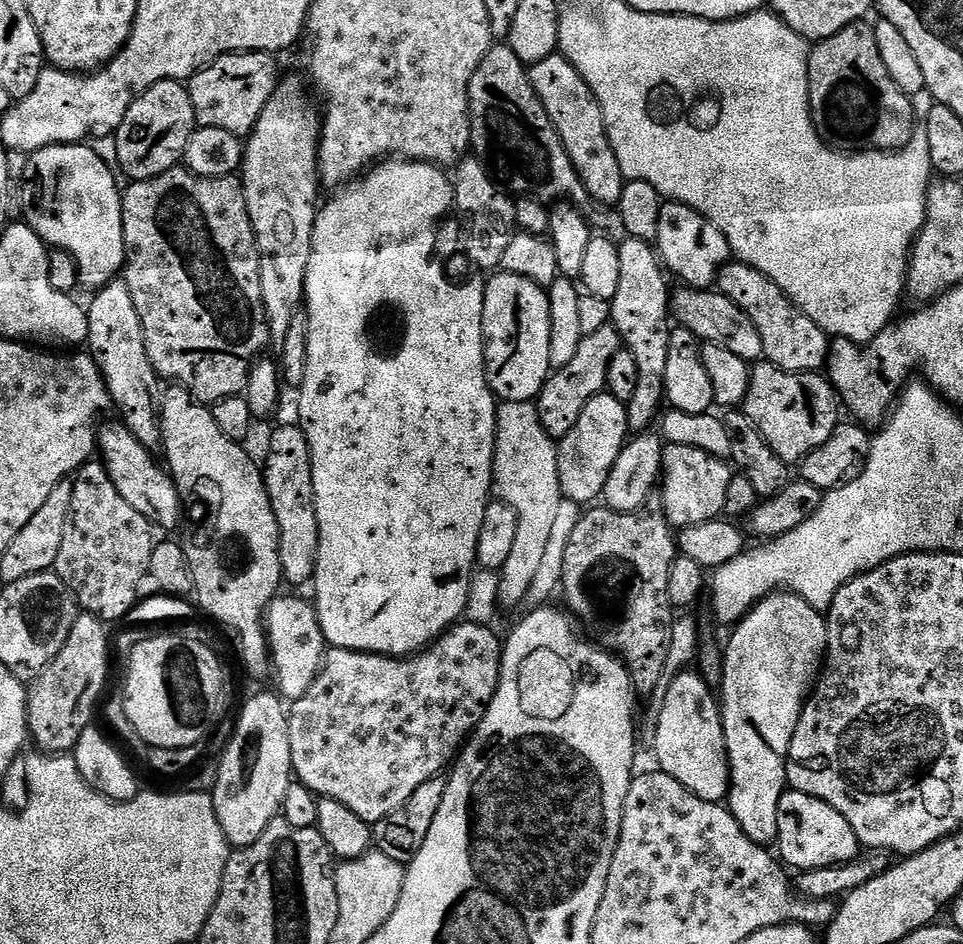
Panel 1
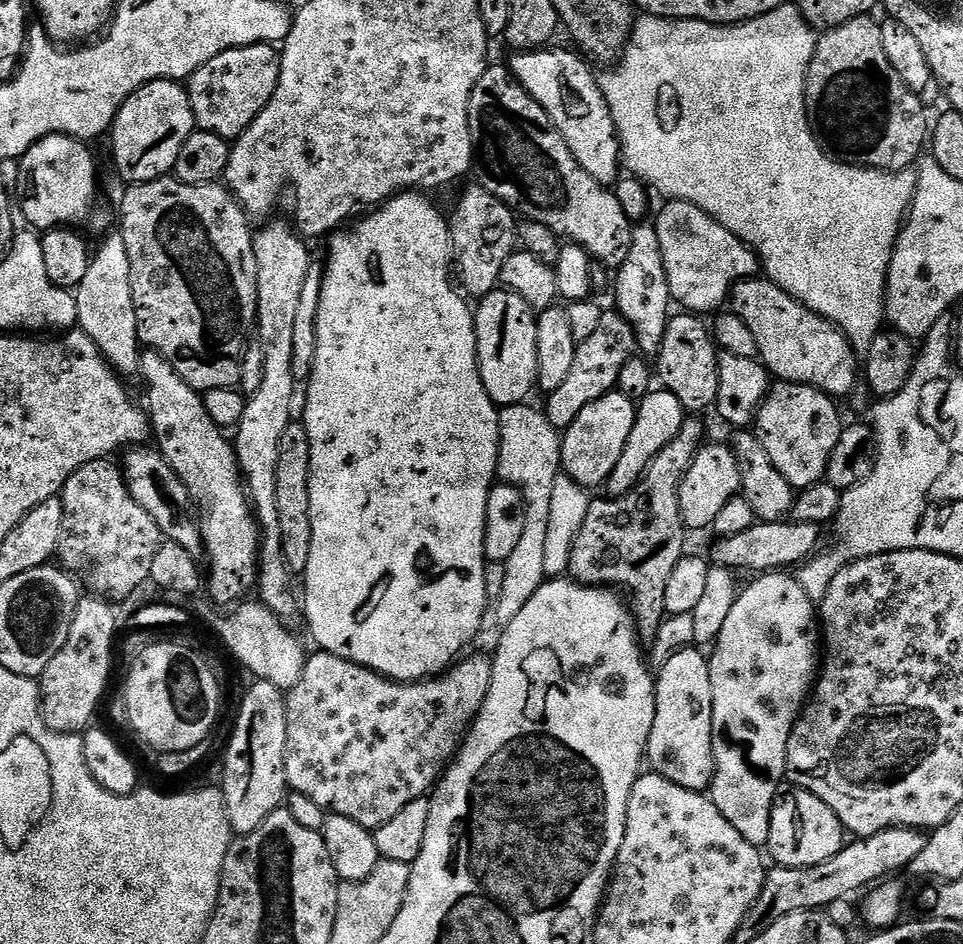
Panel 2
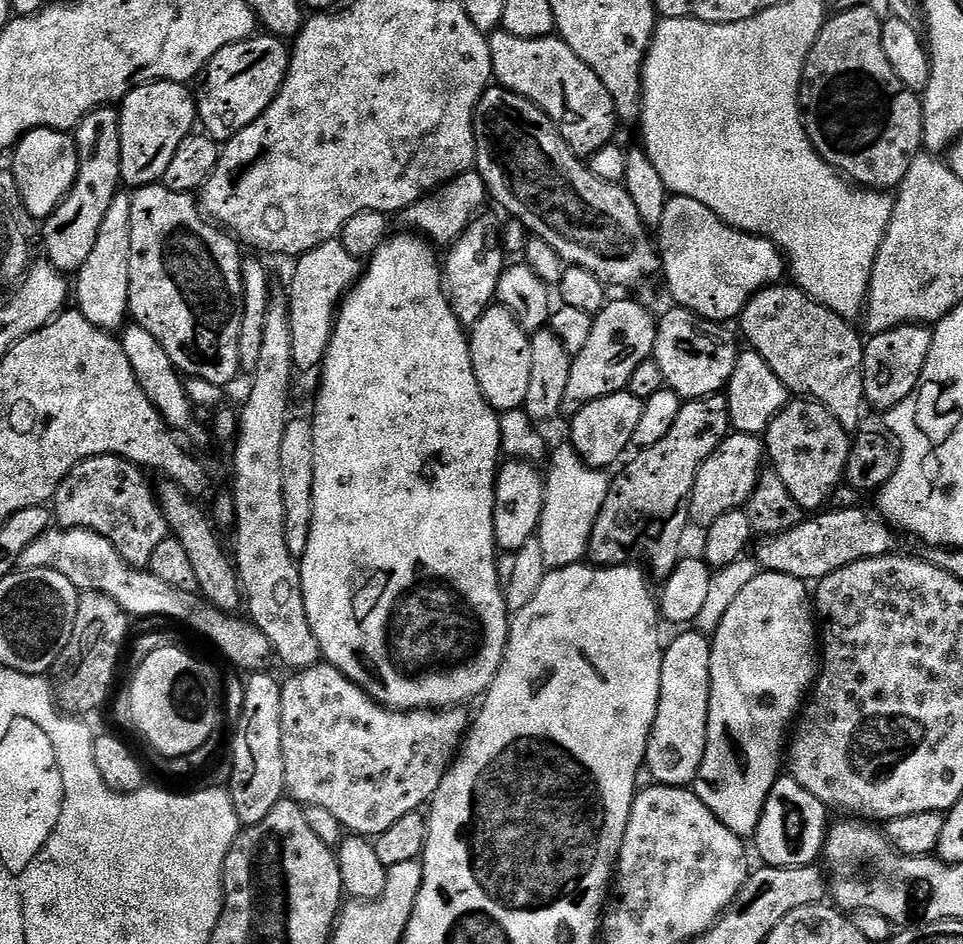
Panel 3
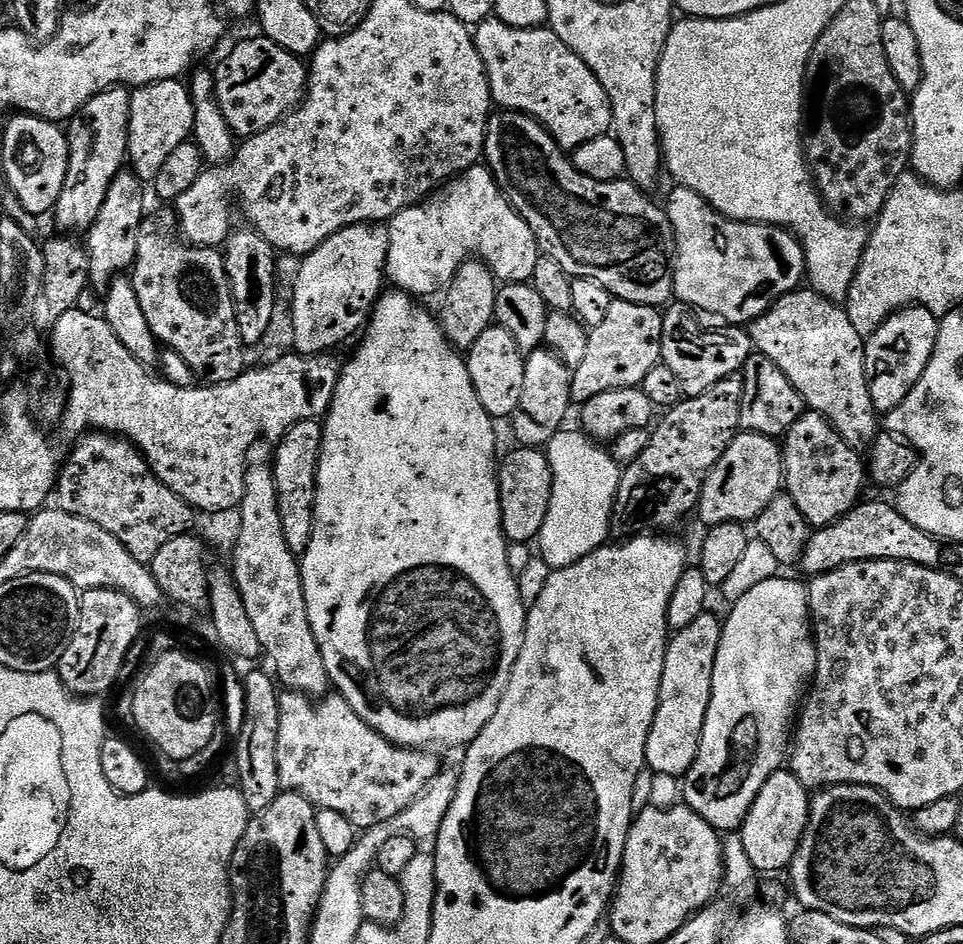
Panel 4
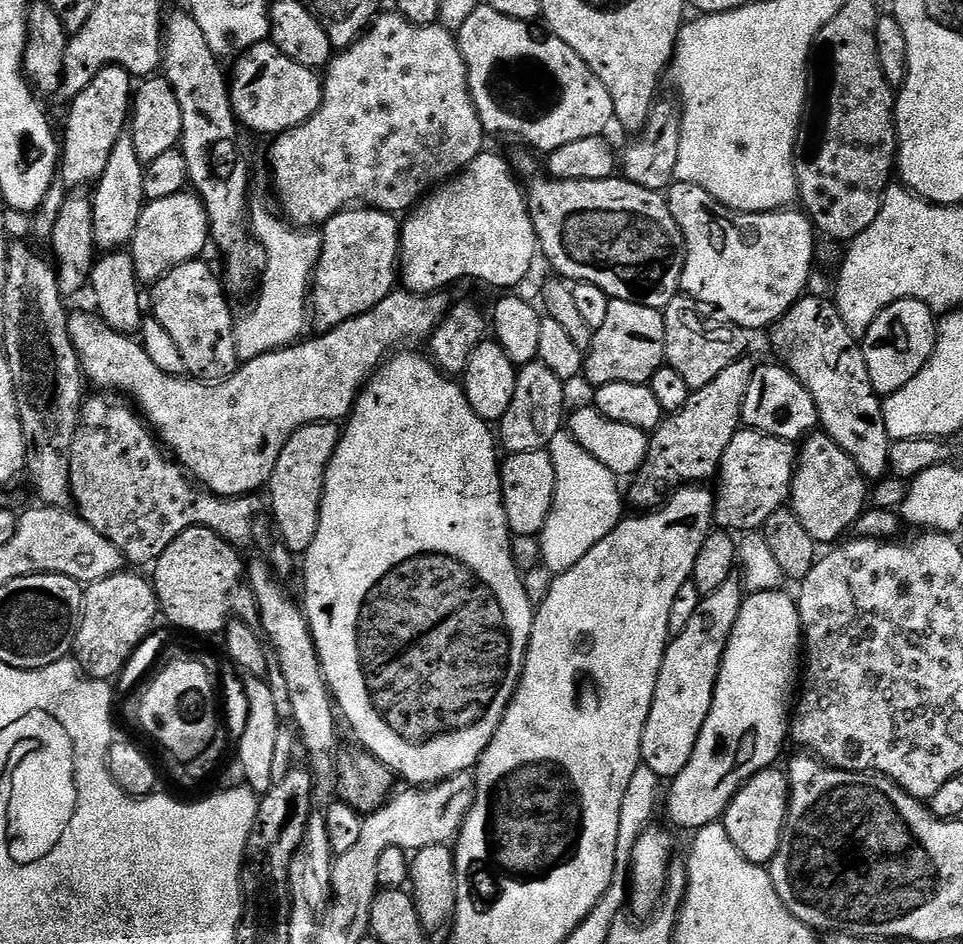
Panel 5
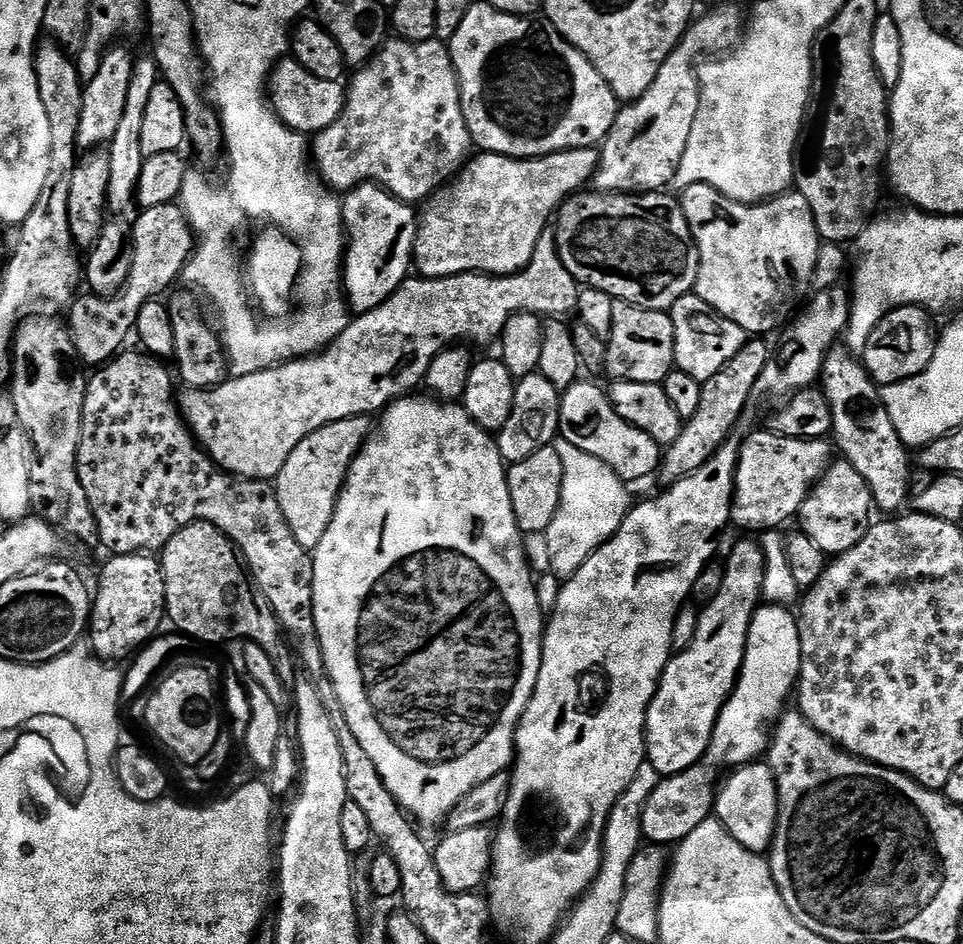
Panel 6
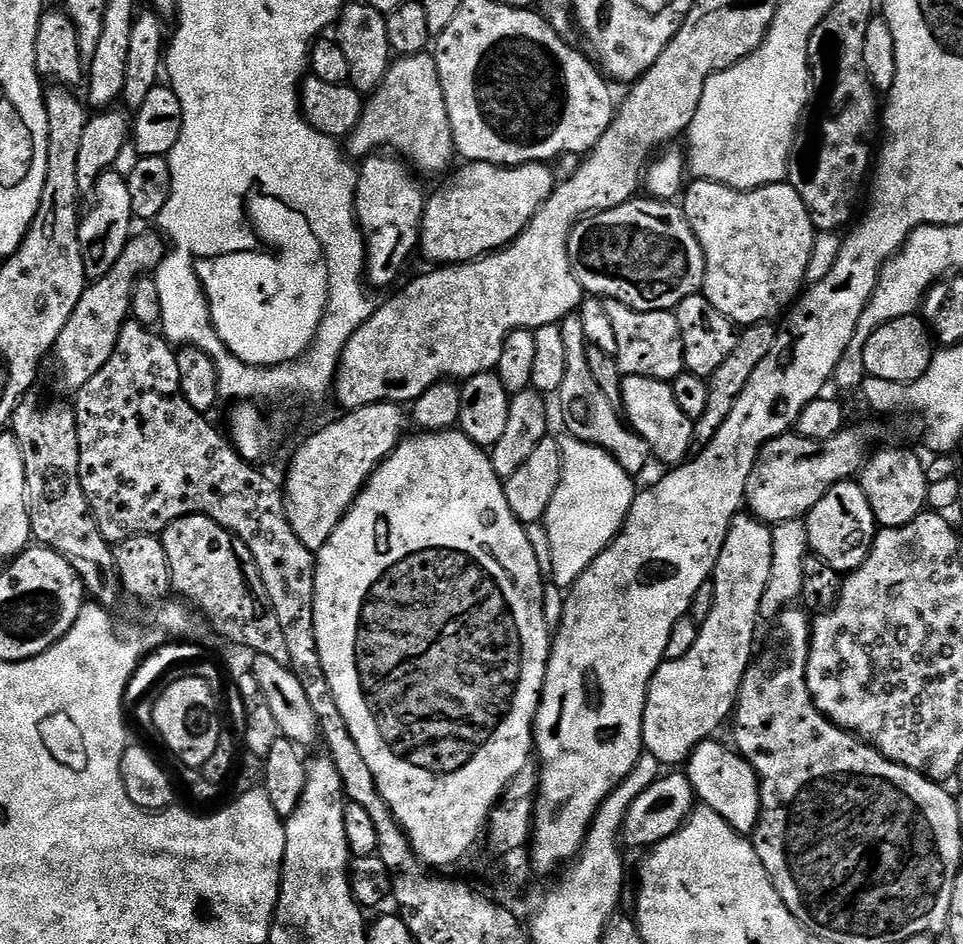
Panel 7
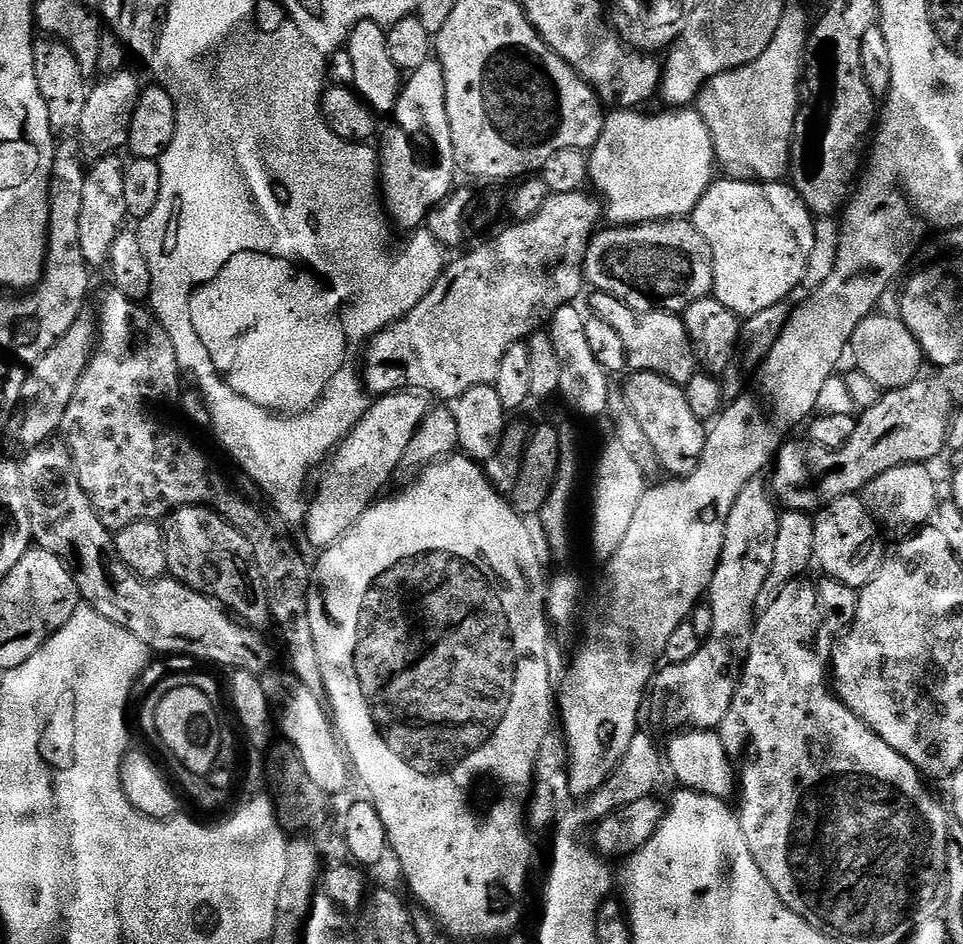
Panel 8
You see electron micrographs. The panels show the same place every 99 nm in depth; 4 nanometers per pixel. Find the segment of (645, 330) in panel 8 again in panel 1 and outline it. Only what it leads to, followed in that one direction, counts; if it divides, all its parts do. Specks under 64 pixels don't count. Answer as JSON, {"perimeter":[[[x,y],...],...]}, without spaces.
{"perimeter":[[[611,323],[594,330],[594,334],[586,334],[582,342],[578,342],[578,351],[574,353],[568,365],[555,369],[542,386],[542,390],[534,401],[538,410],[538,418],[542,418],[542,430],[550,434],[554,441],[560,441],[574,430],[582,410],[586,410],[590,398],[600,395],[606,389],[606,373],[610,371],[610,362],[614,362],[614,354],[622,351],[620,335]]]}

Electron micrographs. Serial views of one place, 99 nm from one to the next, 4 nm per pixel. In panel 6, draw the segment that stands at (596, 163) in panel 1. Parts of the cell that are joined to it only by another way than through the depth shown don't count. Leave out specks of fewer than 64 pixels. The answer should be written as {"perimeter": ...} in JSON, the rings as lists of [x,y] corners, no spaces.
{"perimeter":[[[473,2],[466,18],[462,18],[462,26],[458,26],[452,39],[447,41],[448,53],[452,56],[452,65],[460,83],[462,114],[466,118],[466,126],[472,135],[473,145],[481,153],[496,153],[511,156],[516,160],[531,160],[532,157],[568,151],[571,148],[594,148],[603,145],[604,139],[614,126],[616,115],[620,113],[621,101],[617,100],[614,90],[610,90],[606,78],[602,78],[602,74],[598,74],[598,70],[594,70],[592,63],[573,44],[566,42],[562,36],[557,34],[551,24],[547,22],[535,24],[536,22],[535,19],[527,16],[511,16],[502,10],[494,10],[494,6],[490,6],[486,2]]]}

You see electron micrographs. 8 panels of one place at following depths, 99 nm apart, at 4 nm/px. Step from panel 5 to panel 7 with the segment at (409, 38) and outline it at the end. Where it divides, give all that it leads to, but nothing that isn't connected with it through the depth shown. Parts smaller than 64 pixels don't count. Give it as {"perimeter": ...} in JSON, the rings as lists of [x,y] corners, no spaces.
{"perimeter":[[[419,52],[417,56],[393,59],[386,78],[367,97],[362,118],[351,136],[347,137],[346,148],[356,158],[391,149],[421,177],[440,176],[451,166],[458,153],[435,55]]]}

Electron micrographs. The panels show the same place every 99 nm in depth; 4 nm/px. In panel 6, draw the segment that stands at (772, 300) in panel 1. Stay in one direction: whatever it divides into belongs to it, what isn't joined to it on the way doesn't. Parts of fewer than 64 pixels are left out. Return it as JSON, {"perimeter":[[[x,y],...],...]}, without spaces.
{"perimeter":[[[834,346],[824,355],[818,384],[830,404],[830,436],[839,455],[848,460],[850,466],[858,470],[858,474],[862,474],[872,495],[872,503],[879,511],[881,508],[884,514],[899,513],[903,509],[900,507],[903,506],[904,500],[909,499],[909,449],[902,442],[902,438],[898,438],[898,430],[894,430],[894,422],[890,422],[890,414],[886,414],[882,406],[880,388],[876,381],[868,375],[863,363],[847,348]]]}

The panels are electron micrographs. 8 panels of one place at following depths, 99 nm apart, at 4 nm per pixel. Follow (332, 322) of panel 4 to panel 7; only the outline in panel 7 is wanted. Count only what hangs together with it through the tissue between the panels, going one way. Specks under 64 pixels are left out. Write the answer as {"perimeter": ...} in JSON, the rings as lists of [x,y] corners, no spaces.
{"perimeter":[[[392,154],[365,156],[358,171],[356,221],[366,237],[366,280],[373,289],[388,288],[399,278],[412,251],[417,251],[426,192],[420,189],[421,181],[409,171],[405,161]]]}

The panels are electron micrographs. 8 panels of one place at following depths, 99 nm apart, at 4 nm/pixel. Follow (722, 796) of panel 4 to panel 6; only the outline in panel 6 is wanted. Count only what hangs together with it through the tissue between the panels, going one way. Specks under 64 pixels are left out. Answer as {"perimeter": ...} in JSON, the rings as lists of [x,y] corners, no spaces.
{"perimeter":[[[765,603],[752,615],[736,689],[718,714],[703,760],[680,776],[661,779],[646,802],[642,830],[643,839],[649,845],[675,846],[685,840],[703,820],[713,815],[718,791],[716,772],[741,768],[743,764],[759,761],[767,753],[770,733],[785,711],[788,695],[791,692],[793,695],[797,687],[802,666],[800,625],[797,617],[788,612],[791,611],[787,607]]]}

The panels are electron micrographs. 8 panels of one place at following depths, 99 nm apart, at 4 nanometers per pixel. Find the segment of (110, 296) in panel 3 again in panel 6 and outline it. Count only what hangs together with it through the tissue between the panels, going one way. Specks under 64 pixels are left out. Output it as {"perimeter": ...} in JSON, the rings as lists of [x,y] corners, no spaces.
{"perimeter":[[[150,54],[137,55],[132,61],[130,87],[126,90],[126,107],[122,110],[122,122],[118,122],[118,130],[114,130],[114,138],[107,145],[110,154],[110,186],[108,187],[108,208],[113,213],[120,211],[129,203],[133,203],[138,186],[138,174],[142,174],[144,155],[142,154],[142,122],[146,115],[146,105],[151,91],[162,77],[156,59]]]}

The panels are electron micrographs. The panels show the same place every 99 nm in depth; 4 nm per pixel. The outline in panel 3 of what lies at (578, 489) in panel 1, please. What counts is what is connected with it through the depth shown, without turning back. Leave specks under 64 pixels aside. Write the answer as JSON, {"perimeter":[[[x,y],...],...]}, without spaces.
{"perimeter":[[[627,390],[610,394],[606,398],[598,398],[598,402],[590,402],[590,406],[582,406],[582,410],[578,410],[578,414],[570,420],[572,449],[591,468],[608,470],[611,469],[611,464],[619,465],[620,455],[630,448],[634,430],[638,430],[638,422],[642,422],[643,409],[644,401],[634,398],[634,394]]]}

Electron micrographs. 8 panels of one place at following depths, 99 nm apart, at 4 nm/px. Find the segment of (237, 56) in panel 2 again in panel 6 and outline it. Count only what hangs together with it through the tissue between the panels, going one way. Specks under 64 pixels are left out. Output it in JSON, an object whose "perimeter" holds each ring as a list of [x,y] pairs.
{"perimeter":[[[291,58],[281,60],[273,68],[266,91],[277,118],[290,126],[290,130],[305,134],[315,134],[329,128],[342,114],[346,95],[345,85],[341,81],[326,82],[323,78],[314,78],[310,70],[302,70],[299,62]]]}

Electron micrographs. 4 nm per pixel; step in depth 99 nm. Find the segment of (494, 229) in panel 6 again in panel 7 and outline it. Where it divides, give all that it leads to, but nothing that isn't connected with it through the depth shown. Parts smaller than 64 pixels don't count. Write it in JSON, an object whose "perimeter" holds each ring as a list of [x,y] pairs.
{"perimeter":[[[469,161],[433,195],[427,197],[420,227],[420,254],[434,266],[468,263],[490,252],[508,247],[522,232],[537,210],[548,200],[556,185],[556,177],[547,163],[520,164],[516,168],[506,168],[492,163]]]}

